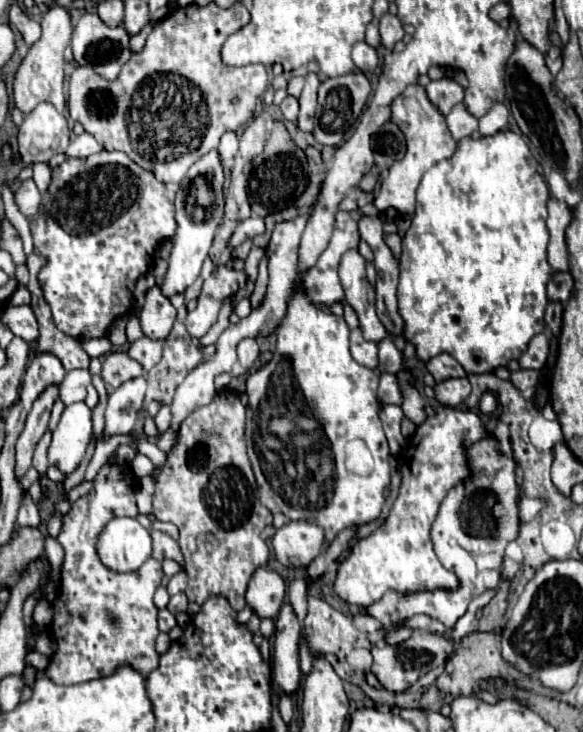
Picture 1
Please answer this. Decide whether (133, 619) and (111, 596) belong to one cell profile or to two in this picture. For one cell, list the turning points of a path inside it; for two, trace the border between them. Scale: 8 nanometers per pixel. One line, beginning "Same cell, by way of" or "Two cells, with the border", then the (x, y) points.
Same cell, by way of (117, 611)

